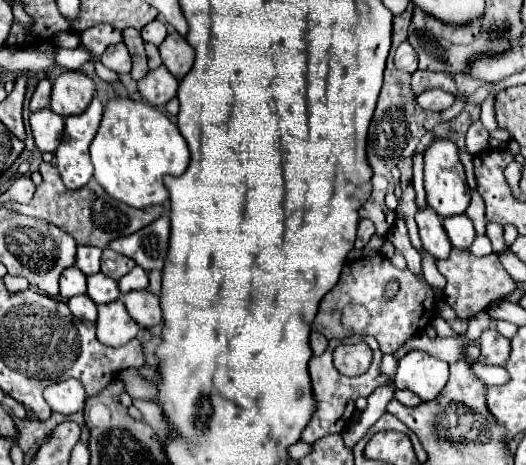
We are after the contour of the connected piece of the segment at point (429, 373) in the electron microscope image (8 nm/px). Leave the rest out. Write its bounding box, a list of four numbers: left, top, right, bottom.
[396,351,448,401]

